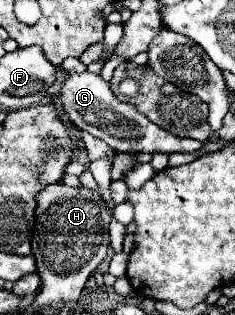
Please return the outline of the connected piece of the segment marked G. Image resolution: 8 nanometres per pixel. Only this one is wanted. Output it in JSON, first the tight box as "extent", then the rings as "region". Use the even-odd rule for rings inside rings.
{"extent":[60,71,202,155],"region":[[[88,71],[82,75],[68,75],[66,77],[66,81],[62,85],[60,105],[78,129],[88,131],[94,137],[106,141],[118,153],[144,151],[144,153],[166,153],[166,155],[170,155],[170,153],[192,153],[192,151],[198,151],[202,147],[200,141],[188,139],[188,137],[178,137],[170,131],[164,131],[162,127],[158,127],[156,123],[146,119],[146,115],[136,111],[134,105],[118,101],[118,97],[112,93],[110,85],[100,75],[94,75]]]}

